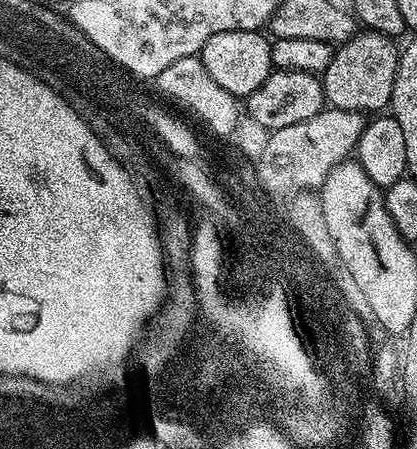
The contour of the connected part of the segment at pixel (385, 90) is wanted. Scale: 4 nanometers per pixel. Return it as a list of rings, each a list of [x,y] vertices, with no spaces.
[[[363,29],[347,43],[338,44],[321,76],[324,100],[346,111],[382,112],[393,97],[393,81],[399,68],[401,51],[398,46],[395,48],[395,43],[394,38]]]

